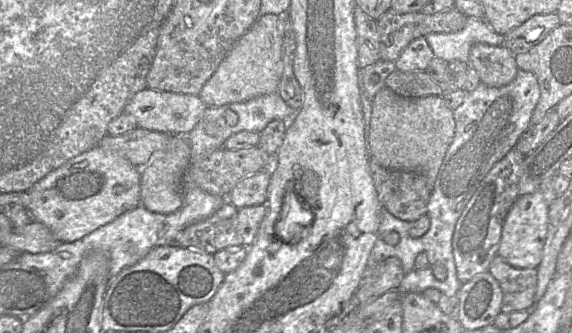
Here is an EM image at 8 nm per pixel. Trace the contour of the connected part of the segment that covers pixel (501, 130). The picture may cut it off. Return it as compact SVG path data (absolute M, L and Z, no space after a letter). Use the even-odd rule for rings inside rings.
M518 69L513 81L502 87L490 87L481 82L475 90L467 93L463 103L454 109L455 134L427 205L427 215L430 219L428 231L420 238L412 238L409 234L411 222L401 220L382 209L369 266L389 257L398 258L405 273L399 287L400 296L410 292L423 293L428 288L436 288L448 297L457 297L462 283L457 277L452 249L456 223L481 181L493 166L515 147L520 136L530 126L530 119L539 97L540 88L536 77L522 69ZM421 252L428 255L428 267L416 269L415 259ZM437 265L443 265L447 270L447 276L442 281L437 279L433 272Z

